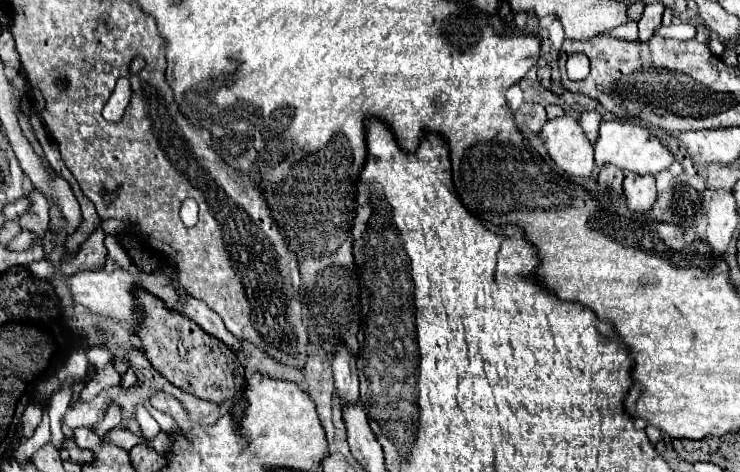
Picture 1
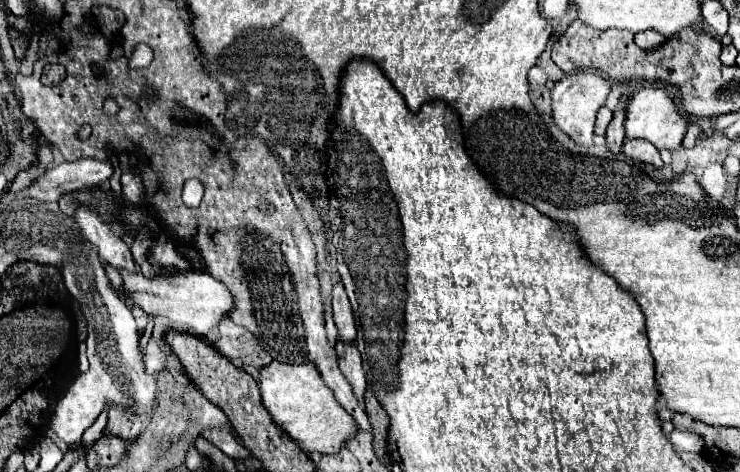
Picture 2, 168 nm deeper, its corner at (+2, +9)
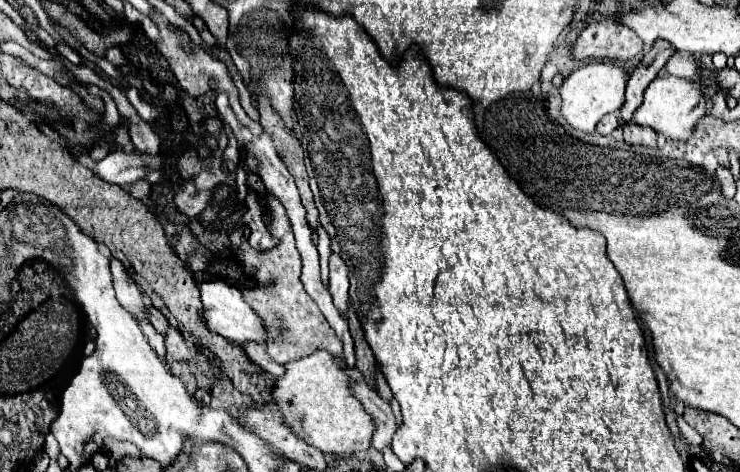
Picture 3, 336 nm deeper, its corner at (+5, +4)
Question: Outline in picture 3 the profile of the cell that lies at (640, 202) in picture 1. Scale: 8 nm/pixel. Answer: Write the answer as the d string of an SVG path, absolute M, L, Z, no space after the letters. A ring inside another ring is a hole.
M627 121L623 125L623 135L625 141L635 143L635 145L647 145L647 147L657 147L657 135L649 127L639 127L635 121Z

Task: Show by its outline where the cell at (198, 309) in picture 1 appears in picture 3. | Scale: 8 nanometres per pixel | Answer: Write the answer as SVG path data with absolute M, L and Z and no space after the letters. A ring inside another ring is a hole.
M245 343L243 349L245 349L245 353L249 355L249 359L251 359L255 365L259 365L263 371L267 371L267 373L271 373L271 375L275 375L275 377L281 377L281 375L283 375L285 365L275 363L275 361L269 357L267 349L265 349L261 343Z

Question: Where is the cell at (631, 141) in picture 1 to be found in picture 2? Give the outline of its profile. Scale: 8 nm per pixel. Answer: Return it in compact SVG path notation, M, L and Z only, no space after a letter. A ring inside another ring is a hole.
M642 88L630 96L626 104L626 138L642 138L654 144L658 150L676 150L688 128L688 116L666 96L662 88Z

